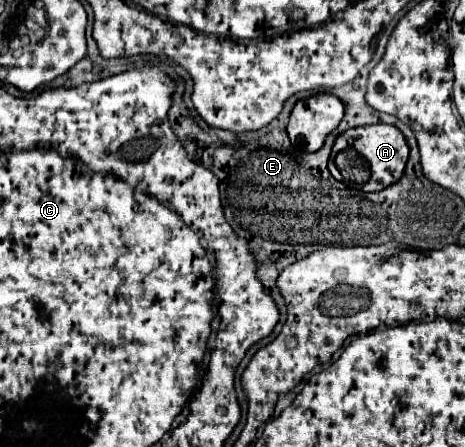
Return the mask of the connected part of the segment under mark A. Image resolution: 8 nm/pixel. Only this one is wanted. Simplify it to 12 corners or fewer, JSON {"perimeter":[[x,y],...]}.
{"perimeter":[[394,125],[354,127],[334,141],[336,181],[380,191],[402,177],[408,145]]}

